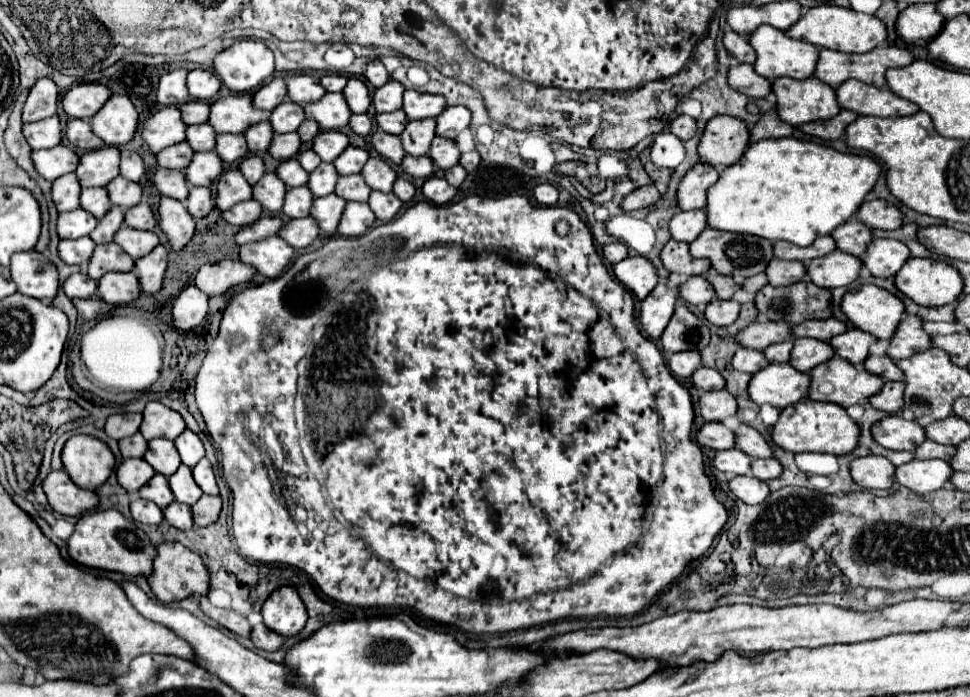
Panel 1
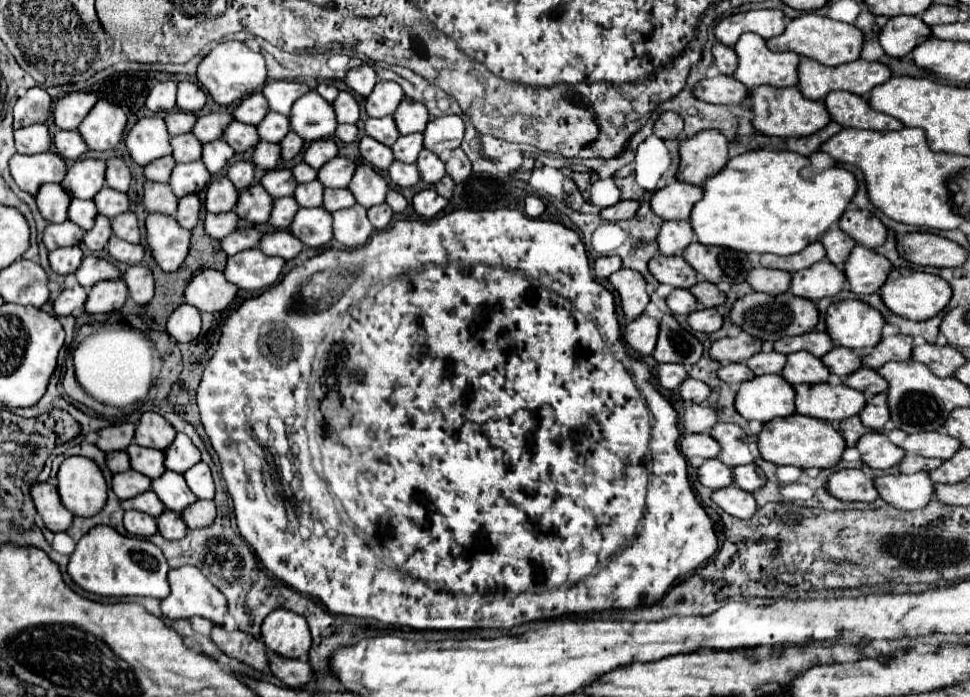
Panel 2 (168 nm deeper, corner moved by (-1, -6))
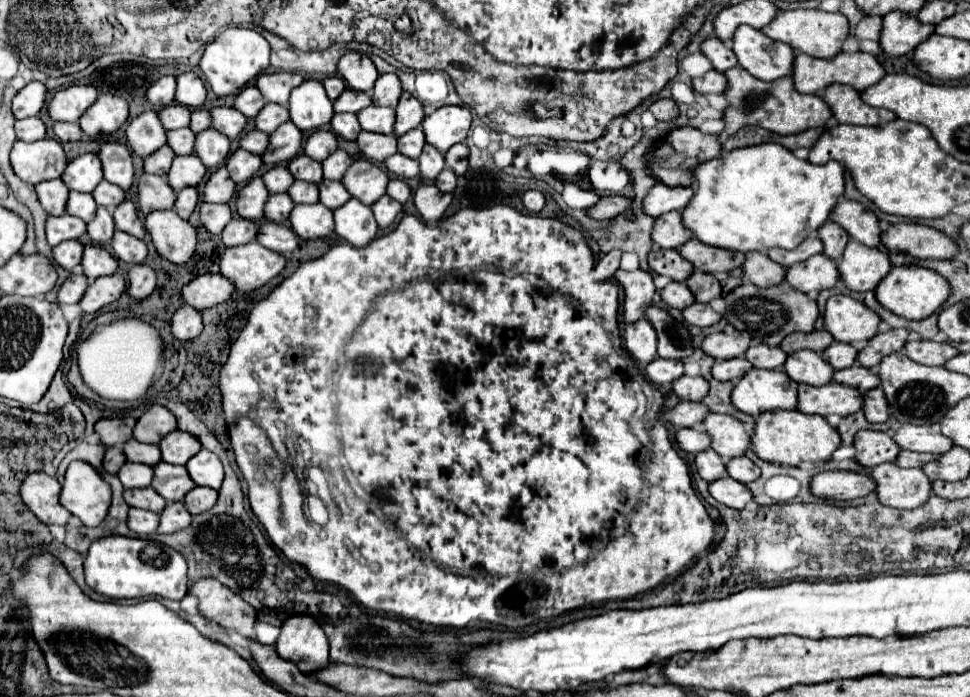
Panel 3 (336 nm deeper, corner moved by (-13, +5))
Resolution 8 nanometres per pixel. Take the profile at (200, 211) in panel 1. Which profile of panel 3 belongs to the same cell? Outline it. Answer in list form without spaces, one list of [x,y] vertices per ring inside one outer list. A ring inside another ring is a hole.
[[[184,188],[176,194],[176,204],[174,204],[174,210],[180,218],[188,218],[192,214],[192,210],[196,208],[196,202],[198,202],[198,192],[196,188]]]

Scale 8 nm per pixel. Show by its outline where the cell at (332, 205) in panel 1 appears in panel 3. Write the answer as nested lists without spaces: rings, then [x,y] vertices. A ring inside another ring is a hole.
[[[296,204],[290,212],[290,228],[302,238],[324,238],[334,232],[332,210],[318,204]]]

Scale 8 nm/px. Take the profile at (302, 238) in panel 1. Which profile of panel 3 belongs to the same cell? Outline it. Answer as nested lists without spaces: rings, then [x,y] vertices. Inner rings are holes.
[[[276,222],[258,224],[258,242],[282,256],[288,256],[294,248],[298,248],[298,236],[288,226]]]

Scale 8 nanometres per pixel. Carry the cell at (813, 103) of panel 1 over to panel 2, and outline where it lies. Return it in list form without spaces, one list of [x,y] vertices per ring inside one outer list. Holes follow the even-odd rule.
[[[756,87],[750,93],[750,105],[754,111],[754,127],[762,133],[762,135],[770,135],[770,137],[806,137],[812,135],[816,131],[820,131],[822,127],[826,127],[830,123],[830,115],[826,113],[826,105],[822,105],[820,101],[810,101],[808,97],[802,97],[802,93],[798,93],[798,87]]]

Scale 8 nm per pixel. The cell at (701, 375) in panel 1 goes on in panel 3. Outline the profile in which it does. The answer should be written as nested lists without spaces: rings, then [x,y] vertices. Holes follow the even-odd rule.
[[[682,376],[672,384],[672,392],[680,398],[680,400],[692,400],[692,402],[700,402],[706,394],[708,394],[708,382],[702,376],[690,378],[690,376]]]

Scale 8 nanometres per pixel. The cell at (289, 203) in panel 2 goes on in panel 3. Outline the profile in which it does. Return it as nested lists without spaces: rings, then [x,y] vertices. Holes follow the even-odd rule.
[[[274,194],[266,200],[266,210],[264,210],[264,218],[272,220],[272,222],[280,222],[286,224],[290,210],[294,208],[294,202],[290,200],[288,194]]]

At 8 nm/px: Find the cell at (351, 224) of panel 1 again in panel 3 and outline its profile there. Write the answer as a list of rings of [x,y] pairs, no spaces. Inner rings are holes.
[[[352,198],[334,210],[334,232],[354,246],[366,246],[376,238],[378,224],[370,206]]]

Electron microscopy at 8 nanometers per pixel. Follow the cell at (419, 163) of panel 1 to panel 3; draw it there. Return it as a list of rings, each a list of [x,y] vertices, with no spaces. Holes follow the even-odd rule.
[[[398,152],[392,154],[390,158],[386,158],[384,166],[386,166],[388,172],[392,172],[398,178],[416,178],[416,176],[420,176],[418,162],[412,160],[412,158],[406,158],[406,156],[398,154]]]

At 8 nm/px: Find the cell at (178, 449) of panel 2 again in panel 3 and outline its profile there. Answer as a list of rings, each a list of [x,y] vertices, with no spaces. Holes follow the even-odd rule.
[[[174,430],[168,436],[164,436],[158,446],[160,446],[162,462],[168,464],[186,464],[202,448],[192,434],[180,430]]]

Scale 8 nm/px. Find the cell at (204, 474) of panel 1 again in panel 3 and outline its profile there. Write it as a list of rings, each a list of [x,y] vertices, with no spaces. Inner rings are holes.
[[[200,450],[196,456],[192,456],[186,462],[186,470],[190,478],[196,482],[196,486],[208,486],[218,490],[222,486],[222,462],[218,456],[214,456],[210,450]]]

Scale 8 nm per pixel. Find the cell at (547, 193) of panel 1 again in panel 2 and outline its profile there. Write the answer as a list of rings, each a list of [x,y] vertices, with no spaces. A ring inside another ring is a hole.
[[[536,195],[526,197],[526,215],[540,217],[544,213],[544,209],[546,209],[546,203],[540,197],[536,197]]]

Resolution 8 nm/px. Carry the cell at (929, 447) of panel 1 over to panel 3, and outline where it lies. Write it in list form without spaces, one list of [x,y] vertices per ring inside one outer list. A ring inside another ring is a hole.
[[[904,450],[896,458],[896,466],[900,466],[900,468],[922,468],[926,462],[936,460],[936,458],[938,458],[936,454],[918,454],[918,452]]]

